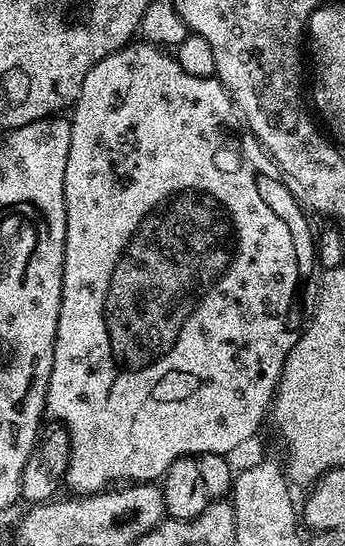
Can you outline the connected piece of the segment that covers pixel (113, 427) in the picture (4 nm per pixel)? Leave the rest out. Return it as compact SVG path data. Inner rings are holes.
M133 41L133 42L131 42L131 43L129 43L129 44L128 44L128 46L126 46L126 47L124 47L124 48L122 48L122 49L121 49L121 50L120 50L120 51L115 51L115 52L114 52L114 53L110 53L110 57L106 57L106 58L105 58L105 59L103 59L103 60L102 60L102 61L98 61L98 65L94 65L94 69L90 69L90 73L86 73L86 81L82 81L82 89L81 89L81 90L80 90L80 95L79 95L79 97L77 97L77 98L76 98L76 101L75 101L75 104L74 104L74 106L73 106L73 107L72 107L72 108L71 108L71 111L70 111L70 122L71 122L71 124L72 124L72 132L71 132L71 133L70 133L70 153L69 153L69 154L68 154L68 160L67 160L67 161L66 161L66 177L65 177L65 178L64 178L64 200L65 200L65 201L66 201L66 241L65 241L65 242L64 242L64 276L63 276L63 277L62 277L62 305L61 305L61 306L60 306L60 312L59 312L59 313L58 313L58 333L57 333L57 334L56 334L56 344L55 344L55 345L54 345L54 365L53 365L53 366L52 366L52 368L51 368L51 369L50 369L50 385L49 385L49 386L48 386L48 392L47 392L47 393L46 393L46 405L45 405L45 406L44 406L44 413L45 413L45 416L47 416L47 418L48 418L48 419L49 419L49 420L50 420L50 419L51 419L51 418L52 418L52 419L56 419L56 420L52 420L52 421L55 421L55 422L56 422L56 423L57 423L57 424L60 424L60 425L63 425L63 426L64 426L64 427L65 427L65 428L67 428L67 430L68 430L68 435L69 435L69 443L70 443L70 457L69 457L69 467L68 467L68 471L67 471L67 472L66 472L66 473L65 473L65 477L64 477L64 480L63 480L63 482L64 482L64 483L65 483L65 484L66 484L66 487L69 487L69 489L70 489L70 490L72 490L72 491L69 491L69 492L71 492L71 494L72 494L72 495L73 495L73 496L76 496L76 497L87 497L87 496L90 496L90 495L94 495L94 494L97 494L97 493L99 493L99 492L101 492L101 491L103 491L103 490L105 490L105 488L107 488L107 487L108 487L108 486L109 486L109 485L116 485L116 484L119 484L119 483L120 483L120 482L121 482L121 481L156 481L156 480L159 480L159 479L160 479L160 478L161 478L161 477L163 477L163 475L164 475L164 474L166 474L166 473L167 473L167 472L168 472L168 470L169 470L169 469L170 469L170 465L171 465L171 464L172 464L172 463L173 463L173 462L174 462L174 461L178 461L178 460L179 460L179 459L183 459L183 458L185 458L185 457L199 457L199 456L202 456L202 455L223 455L223 456L227 456L227 455L228 455L228 454L229 454L229 452L228 452L228 451L232 451L232 450L234 450L234 449L235 449L235 447L240 447L240 446L242 446L242 445L243 445L243 443L244 443L244 442L246 442L246 441L247 441L247 439L252 439L252 438L254 438L254 437L255 437L255 435L256 435L256 430L258 430L258 429L259 429L259 427L260 427L260 426L262 426L262 425L263 425L263 423L264 423L264 419L265 419L265 423L266 423L266 416L267 416L267 415L268 415L268 414L269 414L269 411L270 411L270 408L271 408L271 407L272 407L272 406L273 406L273 403L274 403L274 400L275 400L275 398L276 398L276 388L277 388L277 387L279 387L279 386L280 386L280 378L281 378L281 377L282 377L282 369L283 369L283 368L284 368L284 366L285 366L285 365L286 365L286 357L290 357L290 349L294 349L294 345L295 345L295 344L296 344L296 342L297 342L297 341L298 341L298 337L299 337L299 336L300 336L300 333L301 333L301 331L303 331L303 330L304 330L304 328L305 328L305 326L306 326L306 308L307 308L307 307L308 307L308 306L309 306L309 303L310 303L310 300L311 300L311 299L312 299L312 298L313 298L313 295L314 295L314 280L315 280L315 279L316 279L316 278L317 278L317 275L318 275L318 267L317 267L317 271L316 271L316 247L315 247L315 245L314 245L314 244L312 244L312 227L311 227L311 225L310 225L310 224L308 224L308 219L307 219L307 217L308 217L308 218L309 218L309 216L308 216L308 215L307 215L307 214L306 214L306 211L305 211L305 208L304 208L304 207L303 207L303 206L302 206L302 204L301 204L301 202L300 202L300 200L299 200L299 199L297 199L297 198L296 198L296 196L295 196L295 195L293 195L293 194L292 194L292 191L291 191L291 190L290 190L290 188L288 188L288 185L287 185L287 182L285 182L285 180L284 180L284 179L283 179L283 178L280 178L280 177L277 177L277 176L276 176L276 174L277 174L277 171L278 171L278 168L277 168L277 165L276 165L276 163L275 163L275 162L274 162L274 160L273 160L273 159L272 159L272 158L271 158L271 157L270 157L270 156L268 156L268 152L267 152L267 151L265 151L265 149L264 149L264 146L262 146L262 144L261 144L261 143L260 143L260 142L259 142L259 141L258 141L258 140L257 140L257 139L256 139L256 138L255 138L255 137L253 137L253 136L252 136L252 133L251 133L251 131L249 131L249 130L248 130L248 128L247 128L247 126L245 126L245 124L244 124L244 123L243 123L243 122L242 122L242 119L241 119L241 116L240 116L240 115L239 115L239 114L238 114L238 112L237 112L237 110L236 110L236 105L235 105L235 103L233 103L233 101L232 101L232 96L231 96L231 95L229 95L229 94L228 94L228 91L227 91L227 89L225 89L225 88L224 88L224 85L223 85L223 83L221 83L221 82L220 82L220 80L219 80L219 79L217 79L217 78L215 78L215 77L209 77L209 79L207 79L207 77L206 77L206 76L204 76L204 75L191 75L191 73L190 73L190 72L188 72L188 71L187 71L187 69L186 69L186 68L184 68L184 67L183 67L183 65L182 65L182 64L180 64L180 63L179 63L179 61L178 61L178 60L176 60L176 59L175 59L175 57L174 57L174 56L172 56L172 55L175 55L175 54L172 54L172 53L169 53L169 52L168 52L168 51L167 51L167 50L165 50L165 48L162 48L162 47L159 47L159 46L157 46L157 45L156 45L156 44L154 44L154 43L150 43L150 42L147 42L147 41Z

